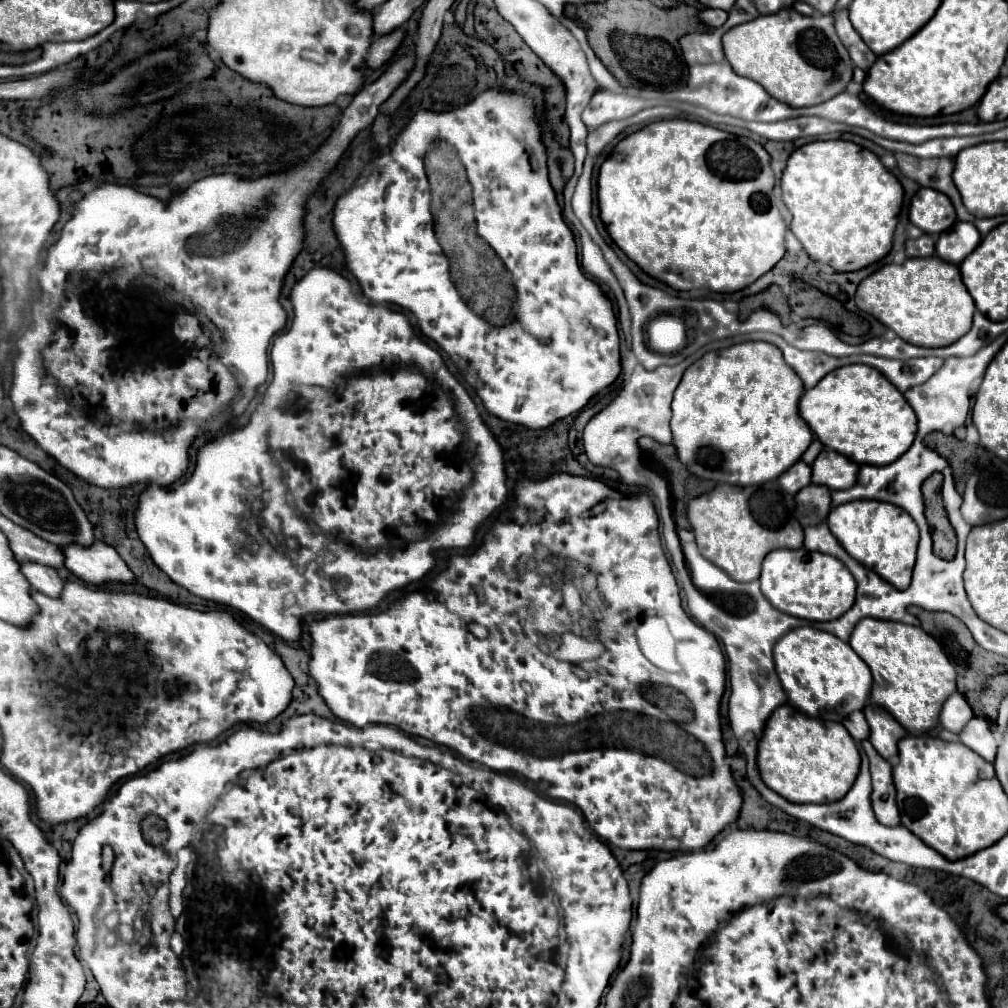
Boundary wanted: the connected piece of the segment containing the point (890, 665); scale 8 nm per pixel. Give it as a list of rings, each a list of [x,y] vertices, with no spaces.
[[[863,619],[853,629],[849,645],[873,673],[871,703],[887,709],[909,733],[925,733],[939,723],[941,707],[955,691],[957,673],[931,635],[905,623]]]

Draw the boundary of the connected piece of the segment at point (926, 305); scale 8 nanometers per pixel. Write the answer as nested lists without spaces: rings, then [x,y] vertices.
[[[937,255],[933,257],[923,257],[923,259],[905,259],[905,263],[895,265],[889,263],[869,275],[861,285],[857,287],[855,295],[857,307],[871,313],[875,319],[879,319],[883,325],[893,329],[901,339],[911,341],[913,345],[919,347],[945,347],[963,337],[969,331],[973,313],[975,313],[975,303],[965,289],[961,281],[961,273],[957,265],[949,265],[947,261],[941,261]]]

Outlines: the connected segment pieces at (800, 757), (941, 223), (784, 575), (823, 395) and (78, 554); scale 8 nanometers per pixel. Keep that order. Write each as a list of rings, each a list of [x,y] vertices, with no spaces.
[[[791,705],[777,707],[763,731],[757,757],[761,777],[769,789],[791,803],[839,801],[859,773],[859,751],[847,729],[837,721],[805,717]]]
[[[921,187],[917,195],[911,199],[909,221],[925,233],[933,235],[951,229],[957,219],[949,197],[945,197],[941,191]]]
[[[777,549],[777,551],[771,551],[763,561],[759,583],[761,583],[761,593],[765,593],[765,597],[769,599],[769,603],[775,609],[789,613],[793,617],[809,619],[809,621],[833,621],[833,619],[841,617],[845,611],[849,611],[853,601],[855,601],[855,579],[849,573],[849,569],[839,559],[835,559],[831,555],[811,553],[807,549],[799,549],[799,551]]]
[[[847,365],[825,375],[799,401],[799,415],[817,439],[859,465],[889,465],[901,457],[917,435],[917,417],[903,393],[869,365]]]
[[[95,541],[91,547],[63,545],[59,549],[63,553],[65,567],[87,583],[101,585],[105,581],[109,583],[135,581],[135,575],[129,571],[125,561],[107,543]]]

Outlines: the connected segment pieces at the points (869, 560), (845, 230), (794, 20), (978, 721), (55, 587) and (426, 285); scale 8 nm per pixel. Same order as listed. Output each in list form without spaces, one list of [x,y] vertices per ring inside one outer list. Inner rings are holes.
[[[849,501],[831,509],[827,525],[845,551],[861,565],[875,571],[897,589],[907,589],[915,565],[915,551],[919,543],[919,529],[915,521],[901,507],[883,501]]]
[[[813,141],[795,149],[781,177],[783,201],[793,215],[791,231],[803,243],[805,251],[831,265],[835,271],[857,271],[891,251],[893,233],[903,205],[903,187],[897,177],[883,167],[879,157],[851,141]]]
[[[785,7],[773,15],[759,15],[723,35],[725,57],[733,71],[765,87],[765,91],[791,107],[819,105],[841,91],[853,79],[853,63],[833,29],[831,15],[801,15]]]
[[[973,717],[965,725],[965,729],[959,733],[959,739],[963,745],[973,749],[977,755],[981,755],[985,761],[993,761],[997,753],[997,743],[993,733],[989,731],[989,725],[983,717]]]
[[[29,561],[29,563],[21,563],[21,573],[25,575],[25,579],[29,581],[33,589],[49,597],[59,597],[63,589],[63,579],[57,575],[53,567],[45,567],[45,565]]]
[[[487,89],[485,93],[479,93],[469,105],[461,105],[457,109],[451,111],[429,111],[429,109],[417,109],[415,115],[407,121],[407,125],[403,127],[403,131],[397,133],[395,139],[391,139],[391,143],[387,145],[387,149],[383,151],[383,155],[377,157],[375,163],[377,169],[377,177],[373,177],[373,171],[365,171],[365,175],[361,179],[357,179],[337,201],[335,201],[335,209],[333,209],[333,231],[337,235],[337,241],[343,247],[345,253],[345,265],[349,269],[349,273],[357,279],[361,293],[373,301],[373,303],[385,303],[385,305],[397,305],[403,311],[407,311],[415,325],[419,327],[419,331],[431,339],[431,331],[443,331],[447,339],[455,341],[455,353],[461,355],[465,361],[469,361],[471,369],[477,373],[477,377],[483,381],[483,387],[477,389],[477,397],[481,399],[483,407],[487,413],[499,417],[501,421],[507,423],[515,423],[515,425],[523,425],[527,429],[545,429],[549,425],[553,425],[559,419],[565,419],[567,415],[583,409],[587,405],[587,401],[597,395],[599,391],[603,391],[605,387],[609,387],[621,373],[621,365],[619,365],[619,333],[617,333],[617,319],[613,313],[613,305],[609,301],[609,297],[601,291],[601,287],[597,283],[593,283],[589,277],[585,277],[585,273],[579,267],[577,261],[577,249],[575,249],[575,237],[571,233],[571,229],[567,227],[565,219],[561,217],[561,207],[557,203],[555,191],[549,185],[547,179],[547,151],[545,145],[541,141],[541,123],[535,115],[535,103],[531,97],[527,95],[519,95],[513,91],[501,91],[501,89]],[[435,139],[443,139],[447,143],[451,143],[457,149],[459,159],[463,161],[465,169],[467,169],[467,177],[469,183],[473,187],[473,197],[475,197],[475,217],[477,217],[477,231],[481,233],[481,237],[485,237],[485,241],[489,241],[489,246],[495,249],[495,253],[505,261],[505,267],[511,271],[513,275],[513,285],[517,289],[517,297],[519,297],[519,305],[517,305],[517,321],[503,327],[495,327],[487,323],[483,317],[479,317],[473,312],[463,298],[455,285],[451,283],[449,277],[449,265],[445,261],[445,254],[435,237],[433,217],[430,211],[431,195],[429,190],[429,182],[425,173],[423,155],[425,151],[431,147],[431,141]]]

